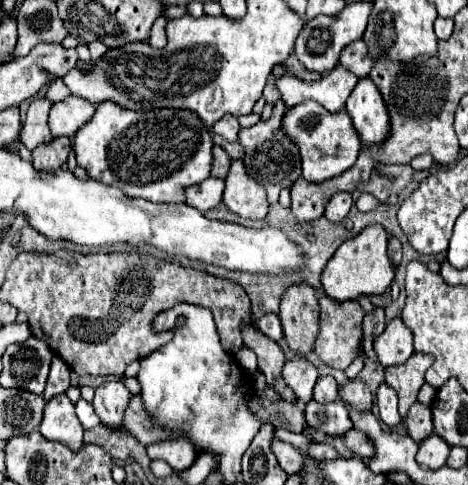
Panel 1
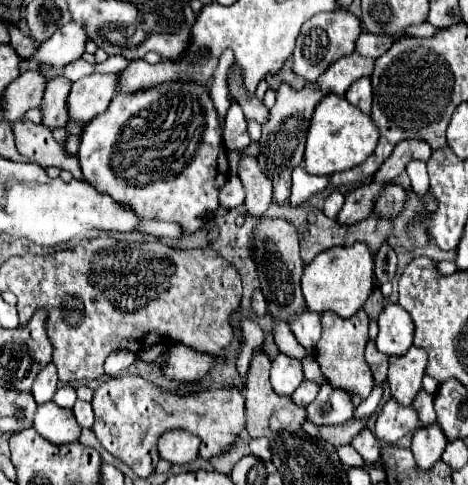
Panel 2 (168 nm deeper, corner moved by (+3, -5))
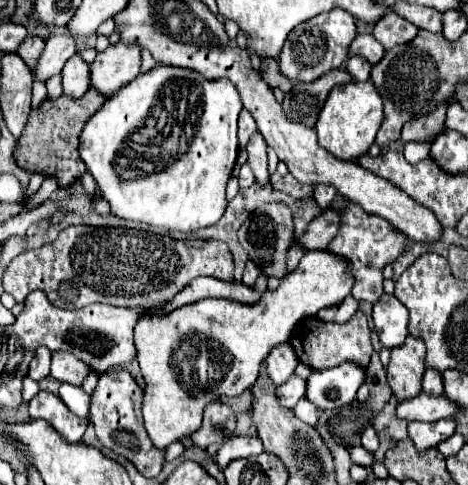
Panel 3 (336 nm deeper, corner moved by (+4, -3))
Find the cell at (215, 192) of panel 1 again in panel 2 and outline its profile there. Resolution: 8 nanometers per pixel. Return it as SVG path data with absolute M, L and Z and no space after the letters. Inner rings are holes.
M228 177L220 187L220 209L234 209L244 203L244 189L238 177Z

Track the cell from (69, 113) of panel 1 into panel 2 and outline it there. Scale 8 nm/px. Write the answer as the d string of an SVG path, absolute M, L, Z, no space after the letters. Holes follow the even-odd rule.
M90 75L76 81L68 95L68 117L78 125L86 125L98 113L104 113L116 91L116 75Z

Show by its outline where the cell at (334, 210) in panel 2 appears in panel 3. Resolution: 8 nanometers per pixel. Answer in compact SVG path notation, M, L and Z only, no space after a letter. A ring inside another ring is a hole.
M315 185L313 187L313 197L321 209L327 209L335 195L337 195L337 191L333 185Z

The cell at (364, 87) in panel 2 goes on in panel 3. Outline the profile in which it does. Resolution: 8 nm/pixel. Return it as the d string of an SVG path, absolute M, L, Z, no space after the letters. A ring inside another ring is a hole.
M353 55L347 59L347 71L353 75L355 81L367 81L371 63L367 63L367 59L363 59L361 55Z

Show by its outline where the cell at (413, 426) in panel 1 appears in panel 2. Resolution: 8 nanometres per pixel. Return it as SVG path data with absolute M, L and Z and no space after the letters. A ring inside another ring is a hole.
M420 389L420 393L416 395L412 407L416 409L418 413L418 419L420 419L420 427L428 427L436 421L436 413L434 413L434 397L428 395L426 391Z

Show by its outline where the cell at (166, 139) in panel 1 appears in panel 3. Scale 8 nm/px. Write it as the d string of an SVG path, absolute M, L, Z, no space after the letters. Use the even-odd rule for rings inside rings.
M157 65L111 95L85 123L79 155L85 161L87 171L95 177L101 195L109 199L113 215L151 227L177 229L185 233L197 231L215 225L225 213L225 187L239 151L237 117L241 109L239 93L229 79L211 81L191 69Z

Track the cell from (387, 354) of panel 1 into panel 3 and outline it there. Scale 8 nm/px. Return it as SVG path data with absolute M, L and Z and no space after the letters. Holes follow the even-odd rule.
M383 293L381 299L373 305L373 323L383 347L393 349L405 341L405 337L409 335L407 321L407 309L395 299L395 295Z

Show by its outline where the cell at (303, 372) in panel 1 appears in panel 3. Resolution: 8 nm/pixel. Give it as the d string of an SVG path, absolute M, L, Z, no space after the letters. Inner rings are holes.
M285 343L285 345L273 347L269 351L265 363L267 363L267 373L273 379L273 383L281 385L281 383L285 383L293 375L299 359L297 359L293 347L289 343Z

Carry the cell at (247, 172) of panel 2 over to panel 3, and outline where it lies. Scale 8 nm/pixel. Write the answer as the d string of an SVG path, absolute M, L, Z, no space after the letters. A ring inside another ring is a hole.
M255 131L247 143L247 151L249 151L249 165L255 173L255 179L259 185L269 183L269 173L267 173L267 143L261 137L259 131Z

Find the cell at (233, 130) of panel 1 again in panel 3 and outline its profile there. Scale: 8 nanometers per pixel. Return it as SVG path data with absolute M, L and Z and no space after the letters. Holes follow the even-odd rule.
M247 109L241 111L239 115L239 147L243 149L249 141L249 137L257 131L257 125L255 125L255 119L251 117L251 113Z

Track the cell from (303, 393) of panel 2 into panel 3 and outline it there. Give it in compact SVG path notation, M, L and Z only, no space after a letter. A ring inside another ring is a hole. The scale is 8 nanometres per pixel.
M291 375L279 389L277 389L277 397L279 397L279 403L283 405L283 407L287 407L287 409L293 409L295 405L297 405L297 401L305 395L305 389L307 389L307 385L305 385L305 381L301 379L301 377L297 377L297 375Z

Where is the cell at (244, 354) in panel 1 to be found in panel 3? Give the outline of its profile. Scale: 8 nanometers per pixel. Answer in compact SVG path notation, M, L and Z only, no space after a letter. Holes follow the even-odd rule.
M307 251L303 255L303 259L299 261L297 269L287 273L275 291L267 289L261 295L259 303L245 305L245 303L237 303L237 301L229 301L229 299L201 299L197 303L175 309L165 317L143 317L135 327L135 345L137 345L137 359L139 359L141 375L145 379L143 407L141 407L143 421L145 421L145 429L149 433L151 441L155 443L155 447L169 447L171 443L179 441L183 435L195 433L201 427L203 409L211 401L217 401L221 395L239 397L245 389L253 387L253 383L259 377L261 361L267 357L267 351L271 351L271 347L275 347L279 343L285 343L289 339L291 331L295 329L295 325L303 317L317 315L319 309L341 303L351 293L351 283L353 283L353 279L349 275L345 259L333 257L333 255L329 255L329 251ZM191 331L198 331L192 334L198 335L201 339L215 339L215 343L219 343L223 347L223 351L227 351L227 355L231 355L231 367L223 367L223 375L219 377L219 393L189 393L179 383L179 375L175 375L175 371L171 371L171 347L175 347L175 339L179 339L179 335L191 335Z

